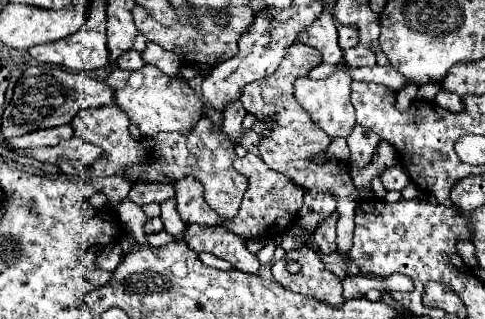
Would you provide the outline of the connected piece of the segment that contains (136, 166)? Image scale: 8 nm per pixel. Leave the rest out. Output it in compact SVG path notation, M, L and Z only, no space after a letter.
M115 105L105 107L89 107L81 109L73 119L75 133L105 153L97 159L87 173L91 177L107 177L121 175L133 183L175 183L183 177L195 177L205 187L205 201L213 207L223 219L231 219L237 215L247 179L233 169L233 143L223 131L211 131L211 119L199 119L189 133L161 133L157 137L141 137L139 141L129 133L129 117Z

